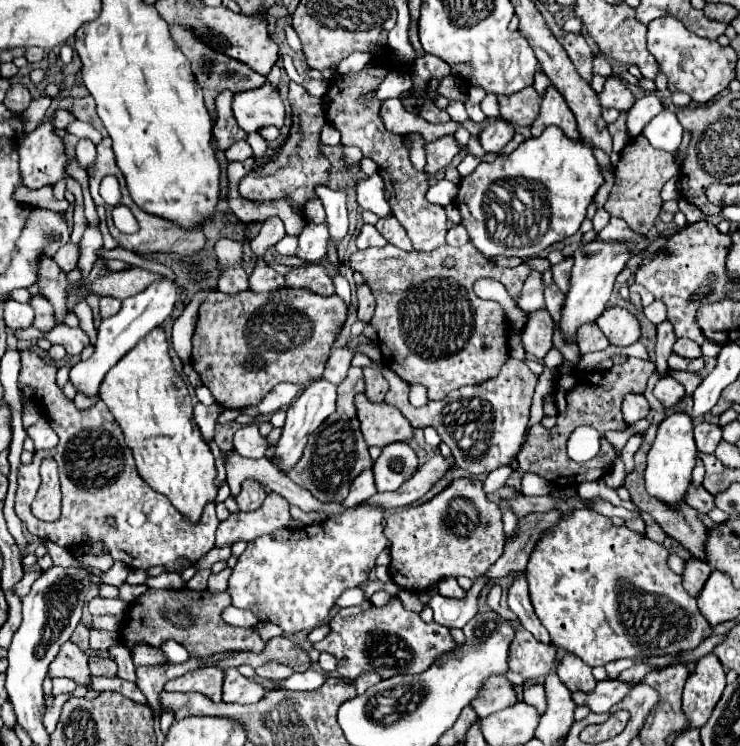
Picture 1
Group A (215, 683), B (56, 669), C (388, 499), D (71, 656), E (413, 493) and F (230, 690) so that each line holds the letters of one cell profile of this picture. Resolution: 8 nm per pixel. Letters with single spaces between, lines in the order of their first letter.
A
B D
C E
F

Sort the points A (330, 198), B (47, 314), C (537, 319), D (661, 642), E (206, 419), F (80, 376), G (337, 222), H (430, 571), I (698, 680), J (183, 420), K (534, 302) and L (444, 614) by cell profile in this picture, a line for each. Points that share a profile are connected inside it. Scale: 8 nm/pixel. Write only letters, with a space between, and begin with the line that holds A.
A G
B
C
D
E
F
H
I
J
K
L

